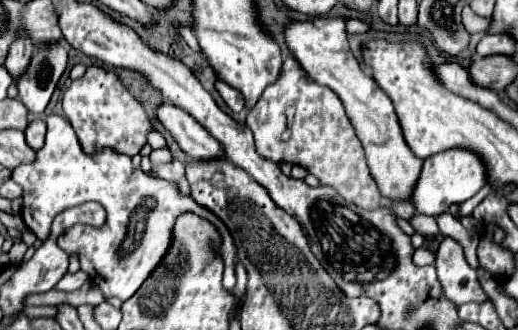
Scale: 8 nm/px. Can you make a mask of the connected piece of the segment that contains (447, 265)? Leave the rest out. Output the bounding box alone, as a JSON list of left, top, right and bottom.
[436,237,488,305]

